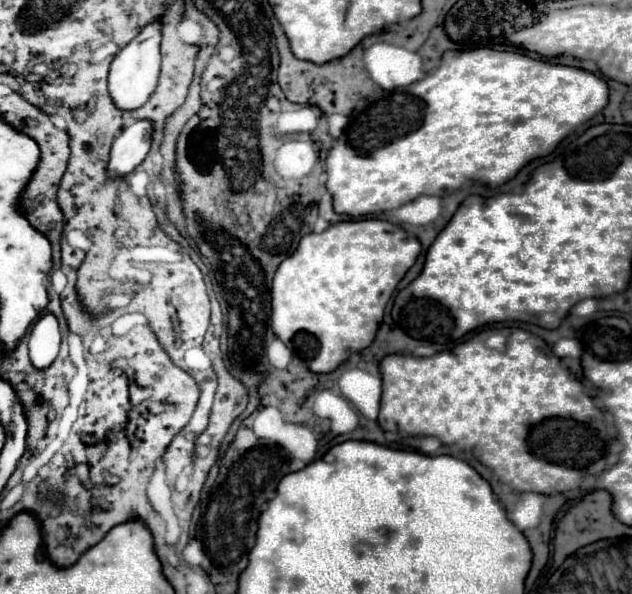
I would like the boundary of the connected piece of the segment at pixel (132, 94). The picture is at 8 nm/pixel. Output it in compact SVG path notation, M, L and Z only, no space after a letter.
M161 16L155 18L153 22L149 22L125 48L119 50L119 54L111 62L109 94L117 108L135 110L135 108L143 106L149 100L149 96L155 92L157 78L159 78L159 64L161 64L159 44L161 44Z

